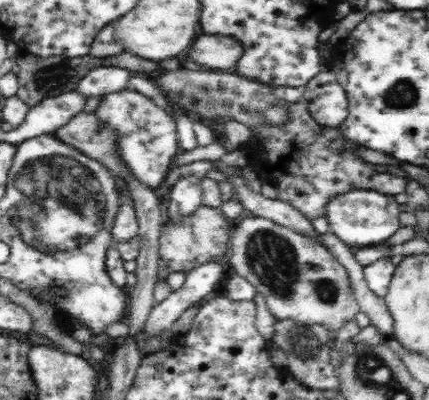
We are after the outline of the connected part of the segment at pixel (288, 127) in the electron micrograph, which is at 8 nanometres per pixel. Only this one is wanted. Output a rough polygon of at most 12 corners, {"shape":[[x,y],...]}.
{"shape":[[306,101],[285,123],[249,127],[240,146],[261,179],[308,221],[335,195],[399,195]]}

